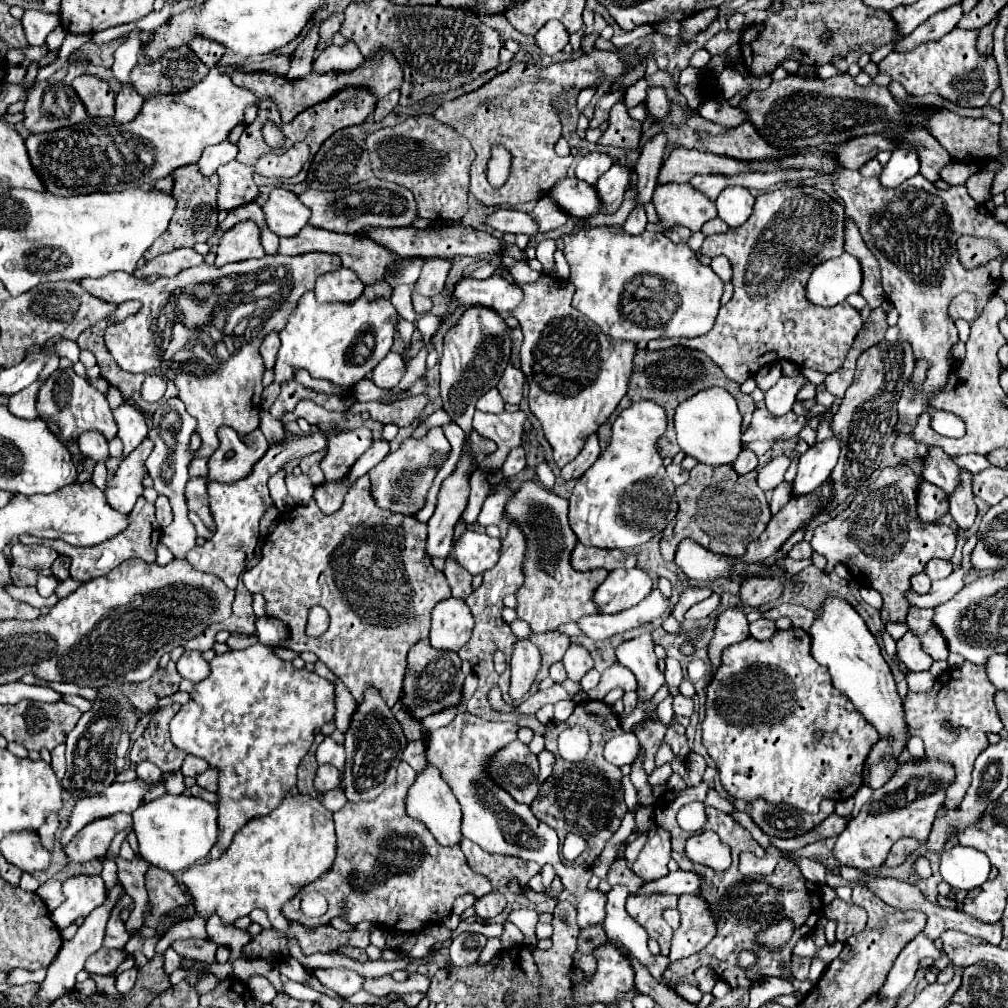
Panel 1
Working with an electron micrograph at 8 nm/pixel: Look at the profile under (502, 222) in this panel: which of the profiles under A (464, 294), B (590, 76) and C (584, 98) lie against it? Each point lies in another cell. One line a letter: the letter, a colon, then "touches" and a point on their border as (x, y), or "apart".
A: apart
B: touches (503, 207)
C: apart

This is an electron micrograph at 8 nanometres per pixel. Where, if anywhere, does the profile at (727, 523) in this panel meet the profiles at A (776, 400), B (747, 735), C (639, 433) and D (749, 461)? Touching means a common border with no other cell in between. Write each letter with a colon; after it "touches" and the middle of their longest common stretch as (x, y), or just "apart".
A: apart
B: apart
C: touches (676, 502)
D: touches (740, 474)

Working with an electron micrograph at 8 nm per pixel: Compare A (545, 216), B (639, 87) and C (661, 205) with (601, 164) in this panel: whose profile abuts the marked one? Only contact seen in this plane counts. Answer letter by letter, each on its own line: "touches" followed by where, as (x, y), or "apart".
A: apart
B: apart
C: apart

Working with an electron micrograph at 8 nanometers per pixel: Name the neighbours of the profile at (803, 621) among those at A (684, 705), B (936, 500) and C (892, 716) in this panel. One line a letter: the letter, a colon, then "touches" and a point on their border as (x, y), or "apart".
A: apart
B: apart
C: touches (813, 622)

